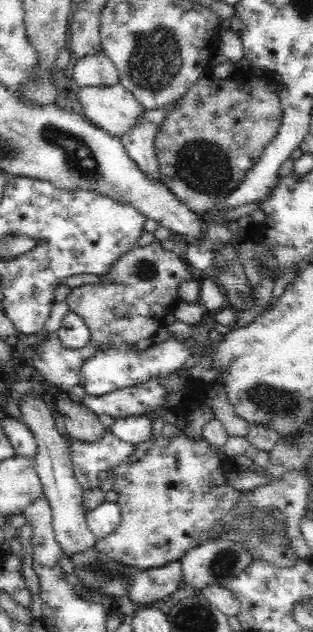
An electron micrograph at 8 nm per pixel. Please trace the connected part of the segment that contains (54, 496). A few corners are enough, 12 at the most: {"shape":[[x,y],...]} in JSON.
{"shape":[[49,401],[16,408],[35,438],[35,469],[68,558],[94,546],[65,438]]}

